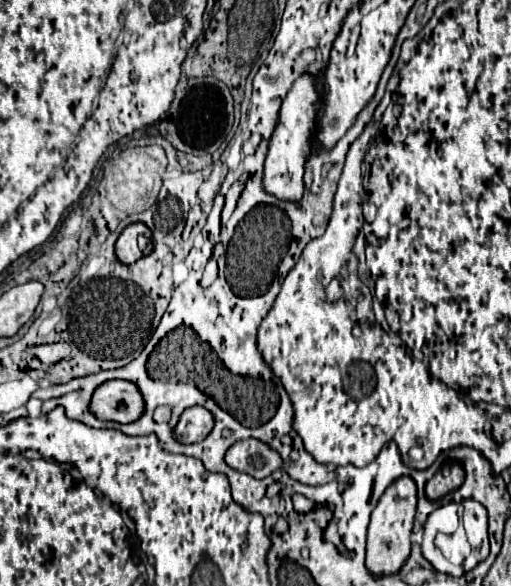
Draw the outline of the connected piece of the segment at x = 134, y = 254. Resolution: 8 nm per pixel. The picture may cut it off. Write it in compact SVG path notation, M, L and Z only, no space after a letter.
M132 223L120 233L120 237L116 241L116 257L118 257L120 263L130 265L144 255L144 251L136 245L138 235L148 235L150 237L150 231L144 223Z

